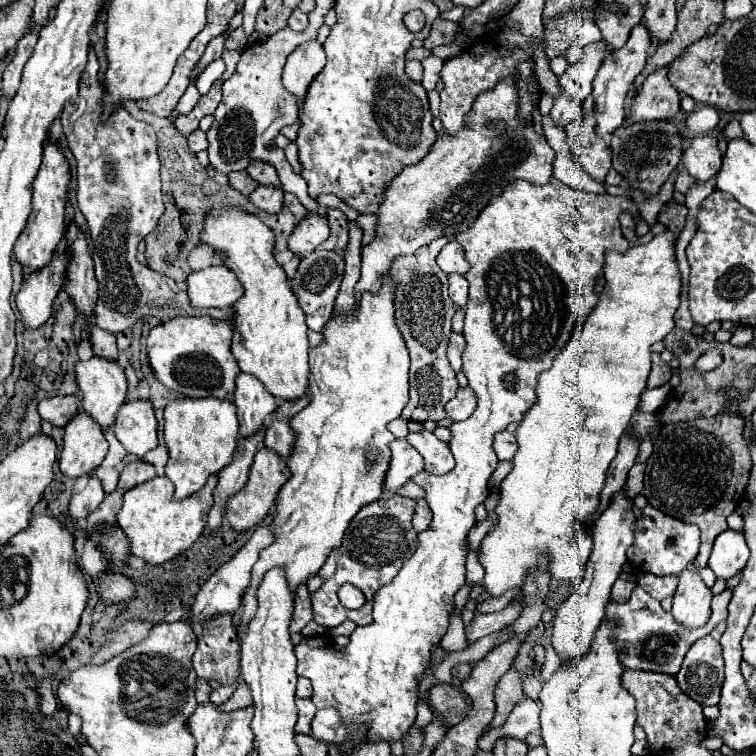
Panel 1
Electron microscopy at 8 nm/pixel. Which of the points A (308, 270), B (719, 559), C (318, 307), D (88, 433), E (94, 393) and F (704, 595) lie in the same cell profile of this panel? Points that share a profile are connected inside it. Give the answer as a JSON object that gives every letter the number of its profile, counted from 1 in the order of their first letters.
{"A":1,"B":2,"C":1,"D":3,"E":4,"F":5}

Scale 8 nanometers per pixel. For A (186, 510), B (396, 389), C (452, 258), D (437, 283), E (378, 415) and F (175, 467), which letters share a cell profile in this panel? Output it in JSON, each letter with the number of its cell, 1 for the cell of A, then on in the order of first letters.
{"A":1,"B":2,"C":3,"D":4,"E":2,"F":5}

